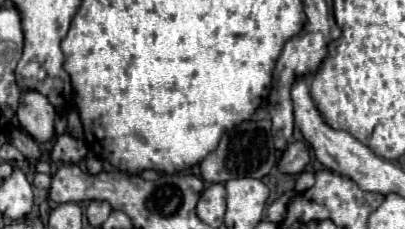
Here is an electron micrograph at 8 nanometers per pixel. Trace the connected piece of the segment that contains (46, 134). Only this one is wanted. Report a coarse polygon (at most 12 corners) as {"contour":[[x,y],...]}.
{"contour":[[22,90],[16,116],[40,142],[52,140],[56,110],[44,94]]}

